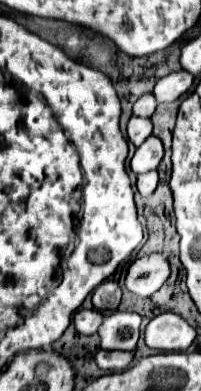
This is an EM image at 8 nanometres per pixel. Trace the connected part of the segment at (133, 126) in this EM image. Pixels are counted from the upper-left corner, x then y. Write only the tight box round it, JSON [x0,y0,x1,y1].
[128,116,152,146]

